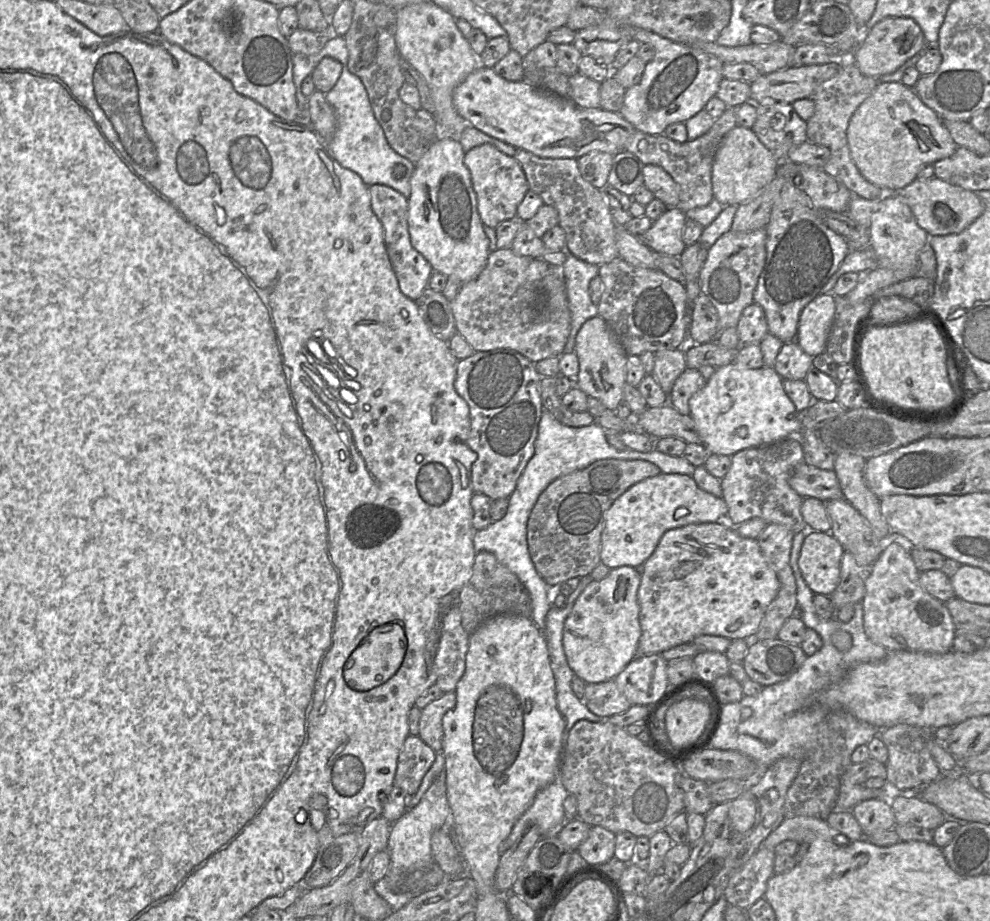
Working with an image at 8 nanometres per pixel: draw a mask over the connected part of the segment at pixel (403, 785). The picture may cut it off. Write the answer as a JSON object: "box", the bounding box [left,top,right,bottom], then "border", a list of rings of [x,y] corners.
{"box":[393,734,436,795],"border":[[[409,734],[398,756],[393,785],[401,788],[406,795],[416,793],[435,757],[436,752],[418,735]]]}

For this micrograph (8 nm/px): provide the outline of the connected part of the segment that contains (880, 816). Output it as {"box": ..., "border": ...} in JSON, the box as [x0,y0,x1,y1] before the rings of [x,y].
{"box":[852,797,896,836],"border":[[[887,797],[864,800],[853,807],[852,813],[861,826],[863,836],[890,830],[896,825],[891,801]]]}

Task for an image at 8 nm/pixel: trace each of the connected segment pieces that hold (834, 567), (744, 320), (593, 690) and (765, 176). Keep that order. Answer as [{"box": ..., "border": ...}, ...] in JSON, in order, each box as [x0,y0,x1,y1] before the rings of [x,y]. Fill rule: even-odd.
[{"box":[798,532,845,596],"border":[[[812,532],[805,537],[798,559],[799,569],[814,594],[830,596],[840,581],[841,559],[845,552],[829,532]]]},{"box":[736,302,768,345],"border":[[[753,302],[741,313],[736,326],[742,345],[759,344],[768,333],[768,325],[763,308]]]},{"box":[585,679,632,718],"border":[[[614,679],[600,683],[587,683],[585,705],[593,714],[603,718],[622,714],[632,706],[618,689]]]},{"box":[712,126,778,206],"border":[[[736,126],[722,139],[712,166],[714,199],[723,206],[739,206],[757,196],[775,177],[778,161],[752,129]]]}]

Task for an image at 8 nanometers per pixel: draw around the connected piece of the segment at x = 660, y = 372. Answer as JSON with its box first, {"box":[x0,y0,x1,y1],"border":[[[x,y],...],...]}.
{"box":[652,347,686,395],"border":[[[685,347],[660,350],[654,353],[655,364],[652,376],[662,390],[669,395],[676,379],[686,370]]]}

